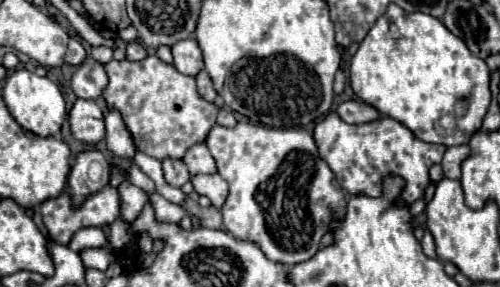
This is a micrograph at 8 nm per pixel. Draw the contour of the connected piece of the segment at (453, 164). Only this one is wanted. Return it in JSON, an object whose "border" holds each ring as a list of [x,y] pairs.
{"border":[[[462,144],[462,146],[452,146],[446,150],[444,154],[444,160],[442,160],[442,168],[444,168],[444,174],[452,180],[460,180],[460,168],[462,168],[462,162],[470,156],[470,146],[468,144]]]}

